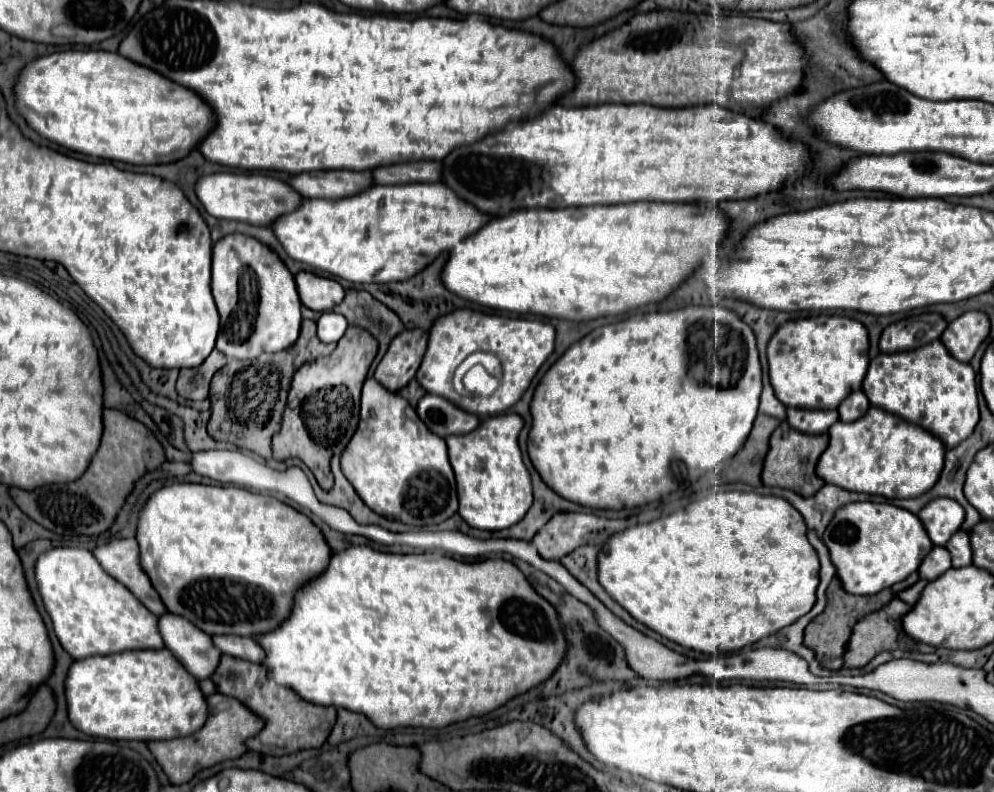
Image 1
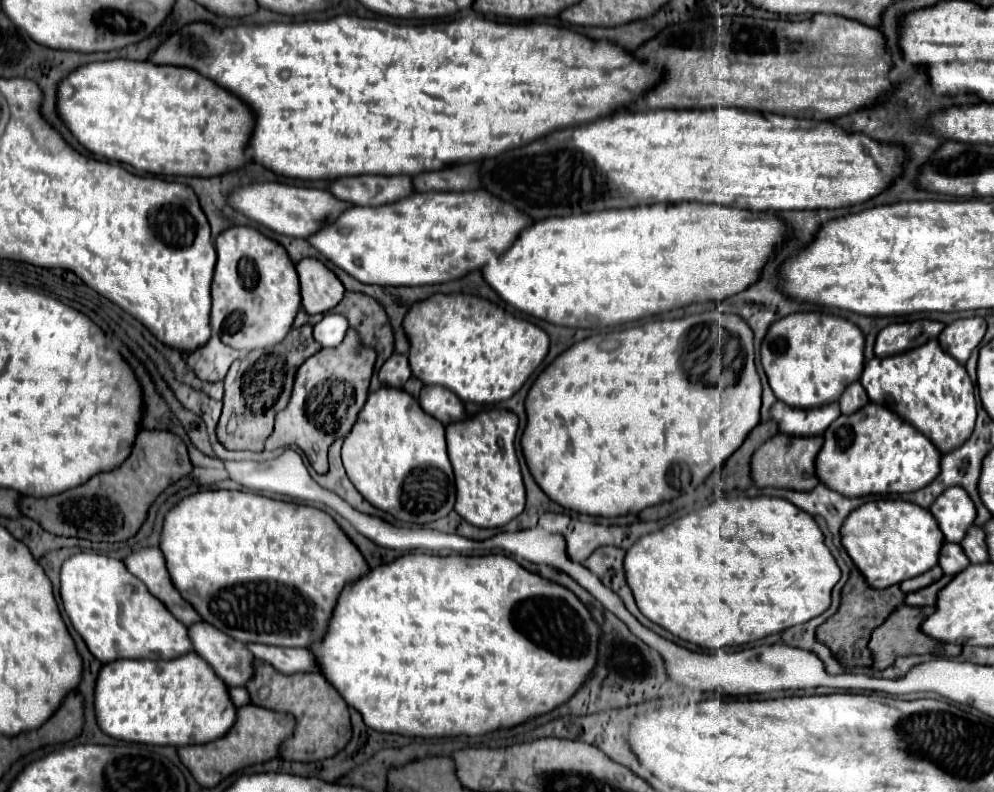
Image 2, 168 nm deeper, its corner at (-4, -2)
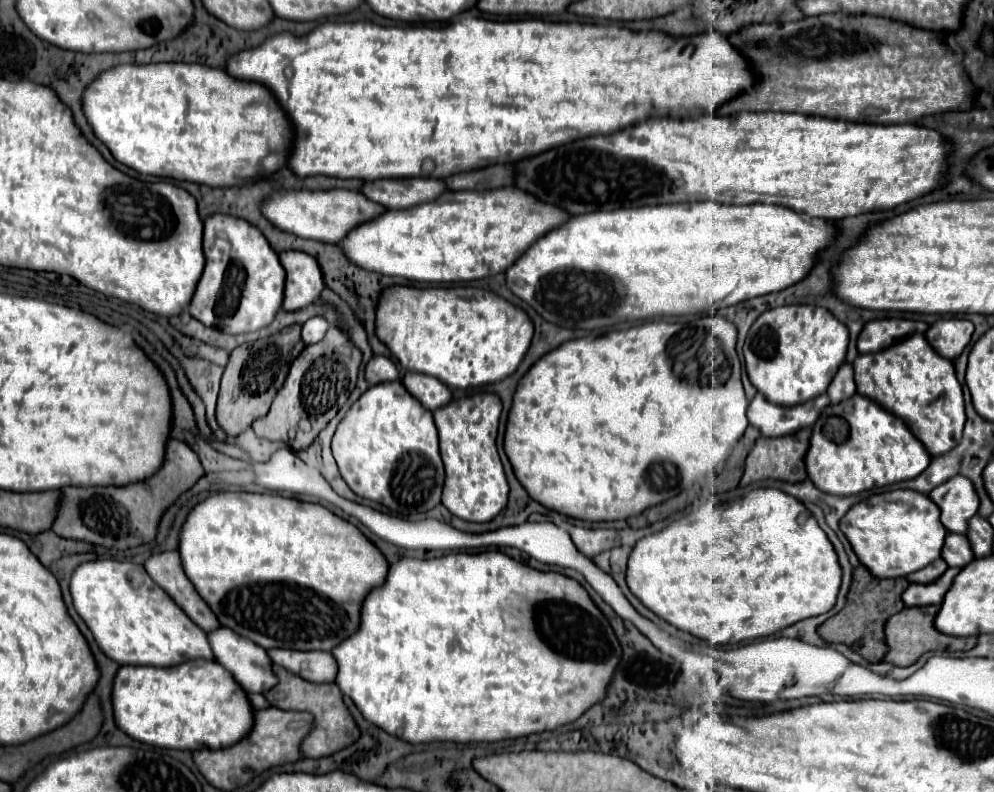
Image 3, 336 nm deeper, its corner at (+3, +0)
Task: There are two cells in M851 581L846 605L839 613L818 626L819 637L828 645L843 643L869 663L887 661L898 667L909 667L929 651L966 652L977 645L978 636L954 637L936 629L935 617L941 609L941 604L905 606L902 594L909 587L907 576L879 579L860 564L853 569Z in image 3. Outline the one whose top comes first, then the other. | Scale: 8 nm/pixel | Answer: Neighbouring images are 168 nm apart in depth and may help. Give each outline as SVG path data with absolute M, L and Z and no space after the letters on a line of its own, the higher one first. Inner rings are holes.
M860 564L853 569L851 581L846 605L839 613L818 626L817 633L828 645L843 643L861 655L865 661L876 664L883 661L888 649L885 639L886 622L905 607L902 594L909 587L908 578L904 576L879 579Z
M941 604L917 607L905 606L902 611L892 615L885 626L885 639L888 649L883 661L898 667L909 667L909 665L916 663L919 657L929 651L935 653L966 652L973 649L977 645L978 636L954 637L945 635L945 633L936 629L935 617L940 609Z

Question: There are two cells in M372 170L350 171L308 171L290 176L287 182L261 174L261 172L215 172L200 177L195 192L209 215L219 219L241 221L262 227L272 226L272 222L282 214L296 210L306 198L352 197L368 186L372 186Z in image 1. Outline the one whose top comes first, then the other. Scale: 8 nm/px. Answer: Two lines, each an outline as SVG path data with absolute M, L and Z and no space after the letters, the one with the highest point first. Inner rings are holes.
M372 170L308 171L290 176L287 181L295 191L306 198L352 197L374 184Z
M215 172L200 177L196 182L196 195L209 215L219 219L241 221L262 227L272 226L272 222L282 214L296 210L306 200L288 182L261 174L261 172Z

